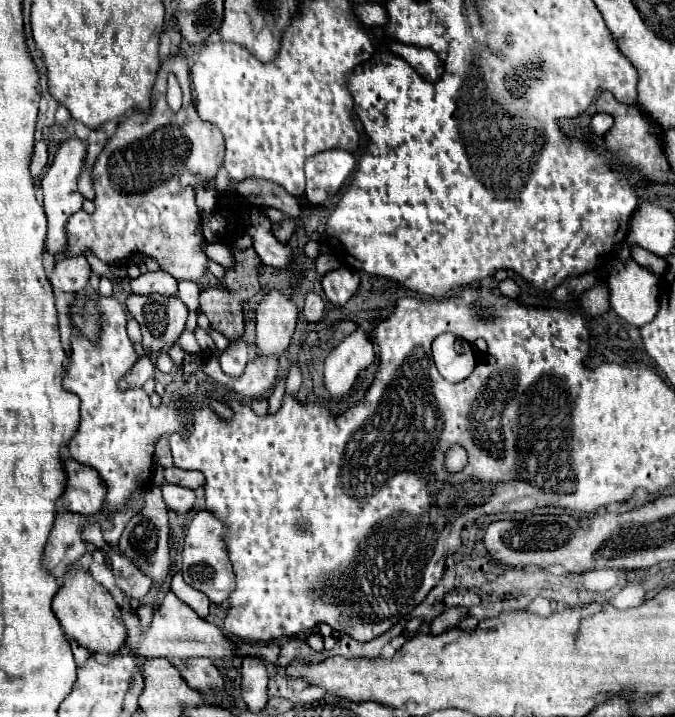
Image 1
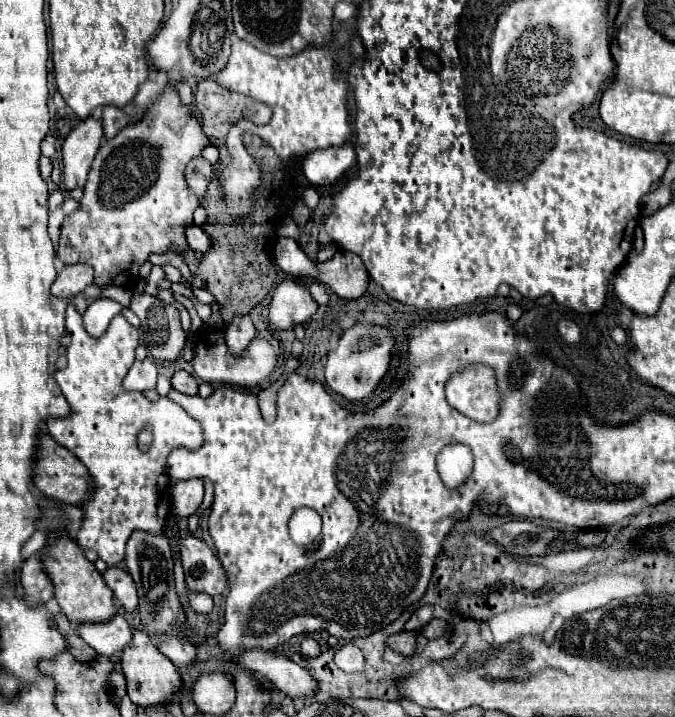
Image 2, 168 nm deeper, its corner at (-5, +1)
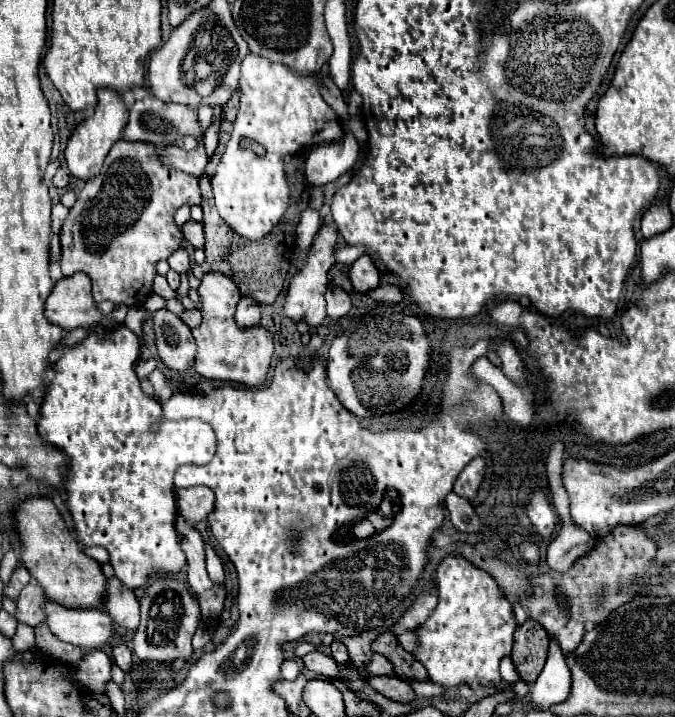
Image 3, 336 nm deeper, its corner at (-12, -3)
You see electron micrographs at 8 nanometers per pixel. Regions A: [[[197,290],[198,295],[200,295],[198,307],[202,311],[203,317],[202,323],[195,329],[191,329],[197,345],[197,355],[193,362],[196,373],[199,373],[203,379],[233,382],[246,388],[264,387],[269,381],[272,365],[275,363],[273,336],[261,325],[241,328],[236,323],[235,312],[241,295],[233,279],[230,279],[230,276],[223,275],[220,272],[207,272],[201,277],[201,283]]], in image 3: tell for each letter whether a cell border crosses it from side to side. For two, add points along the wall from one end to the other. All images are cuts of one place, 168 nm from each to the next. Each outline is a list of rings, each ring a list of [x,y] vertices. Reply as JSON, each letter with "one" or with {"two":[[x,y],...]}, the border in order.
{"A":"one"}

